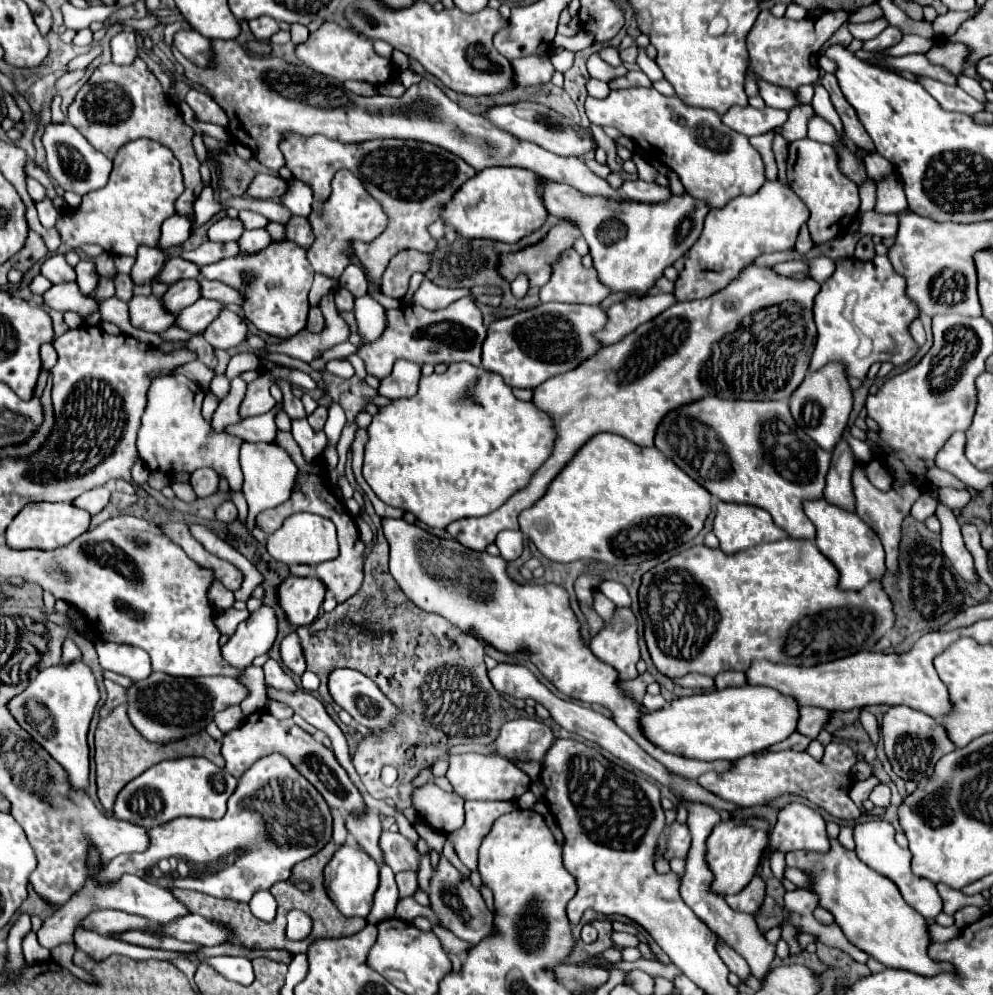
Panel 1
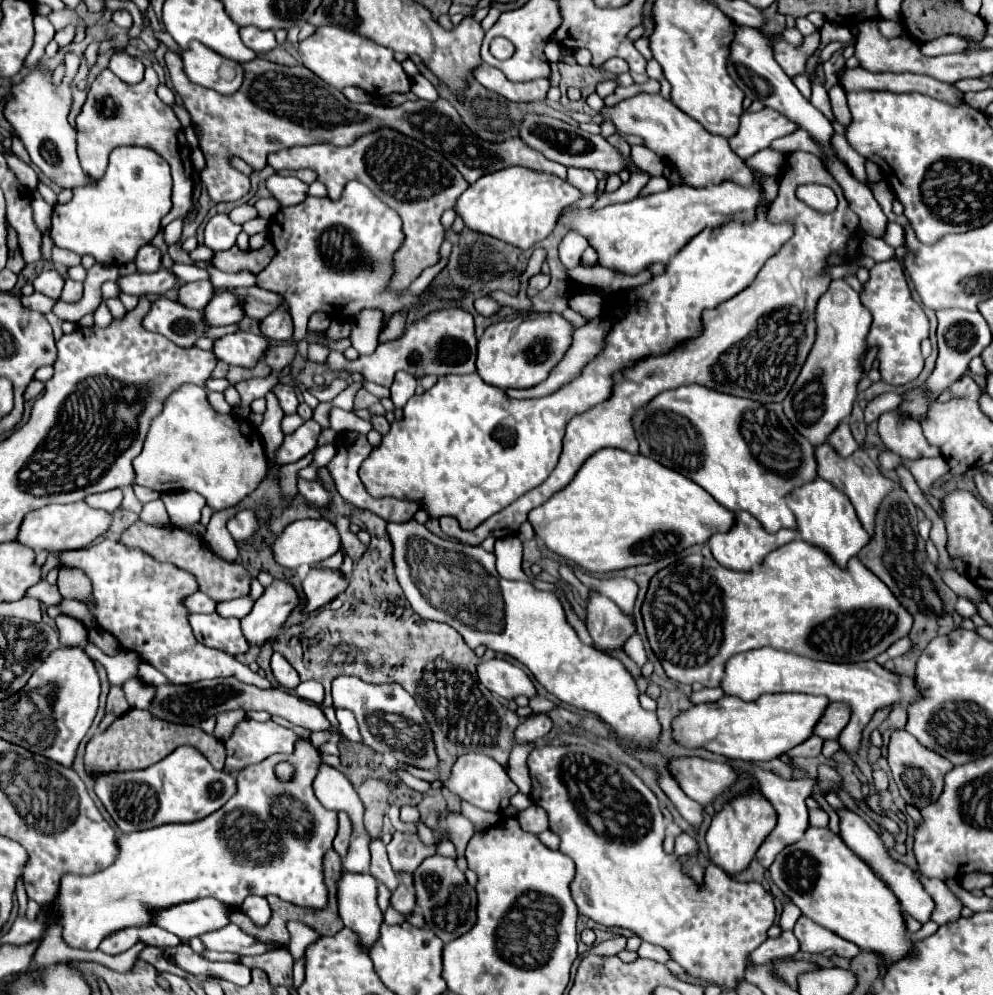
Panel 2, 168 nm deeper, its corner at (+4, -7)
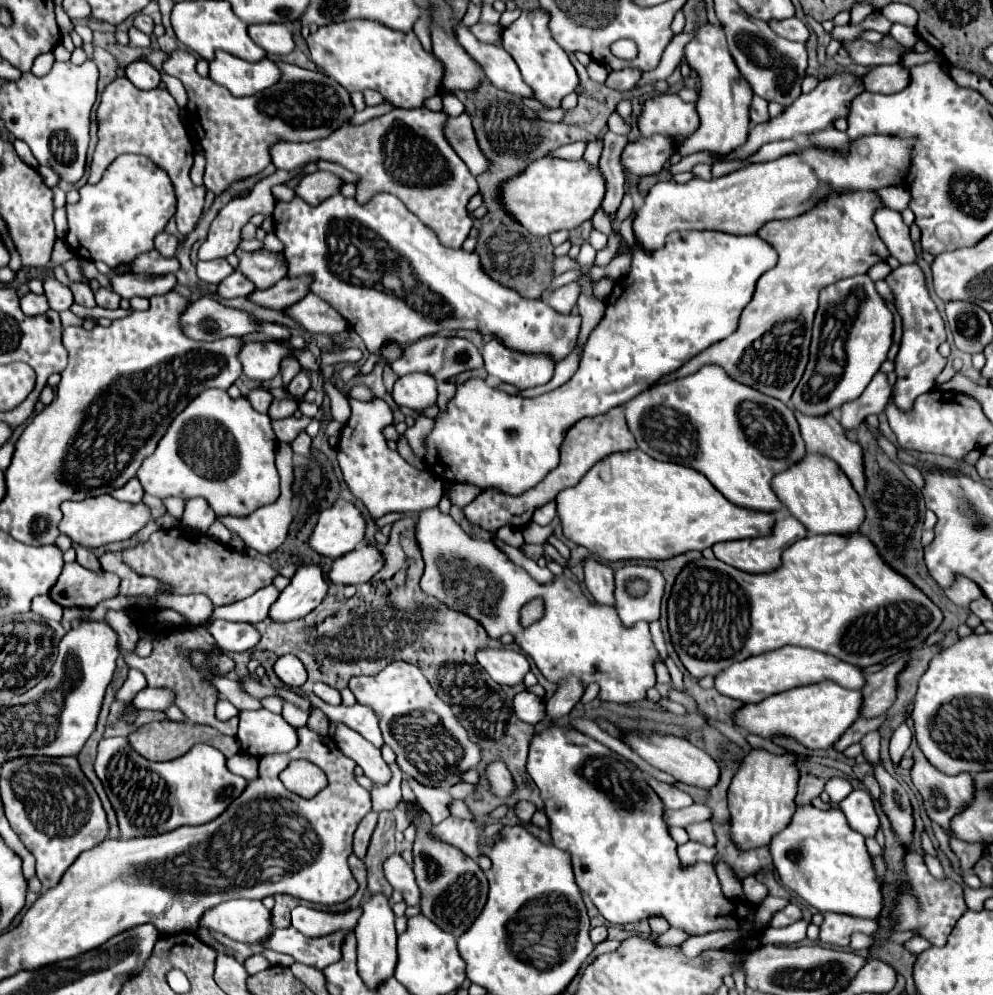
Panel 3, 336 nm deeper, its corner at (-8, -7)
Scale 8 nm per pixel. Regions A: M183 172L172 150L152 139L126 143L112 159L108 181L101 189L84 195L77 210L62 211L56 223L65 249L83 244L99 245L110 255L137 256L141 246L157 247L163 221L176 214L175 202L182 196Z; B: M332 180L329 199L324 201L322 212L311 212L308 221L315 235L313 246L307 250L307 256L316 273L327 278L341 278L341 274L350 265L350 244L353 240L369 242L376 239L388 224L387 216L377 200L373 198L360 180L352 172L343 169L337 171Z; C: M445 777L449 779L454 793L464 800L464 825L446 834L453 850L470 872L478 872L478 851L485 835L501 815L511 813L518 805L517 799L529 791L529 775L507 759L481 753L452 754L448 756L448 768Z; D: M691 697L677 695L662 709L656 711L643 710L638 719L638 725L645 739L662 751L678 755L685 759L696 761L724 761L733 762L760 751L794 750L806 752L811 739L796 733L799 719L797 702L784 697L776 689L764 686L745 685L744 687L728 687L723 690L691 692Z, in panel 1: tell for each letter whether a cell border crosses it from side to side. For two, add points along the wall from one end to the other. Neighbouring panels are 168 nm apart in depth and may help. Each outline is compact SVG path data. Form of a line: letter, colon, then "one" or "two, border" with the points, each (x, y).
A: one
B: one
C: two, border (464, 801), (467, 799), (477, 799), (510, 800), (515, 802)
D: two, border (795, 732), (791, 732), (783, 740), (774, 742), (768, 749)

